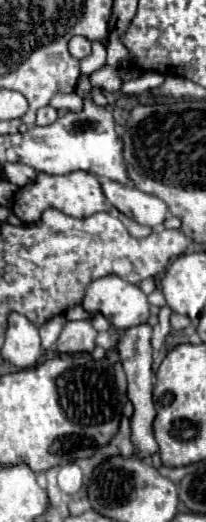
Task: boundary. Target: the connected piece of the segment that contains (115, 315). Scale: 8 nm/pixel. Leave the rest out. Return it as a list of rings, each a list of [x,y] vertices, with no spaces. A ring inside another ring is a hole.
[[[104,276],[90,284],[84,304],[88,312],[100,312],[112,326],[126,330],[144,324],[150,316],[146,294],[120,276]]]

